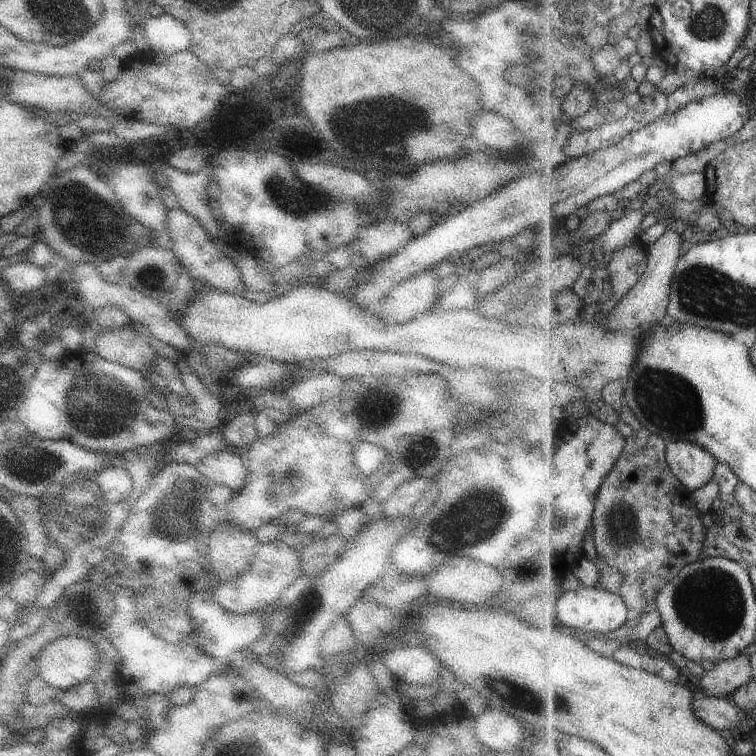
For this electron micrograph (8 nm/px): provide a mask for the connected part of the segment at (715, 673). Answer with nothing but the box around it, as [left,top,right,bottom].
[697,654,755,697]

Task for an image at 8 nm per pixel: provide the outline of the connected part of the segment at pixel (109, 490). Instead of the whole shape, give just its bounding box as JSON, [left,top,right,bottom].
[93,466,134,504]

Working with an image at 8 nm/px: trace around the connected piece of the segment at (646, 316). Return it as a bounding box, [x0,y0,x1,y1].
[604,230,684,330]

